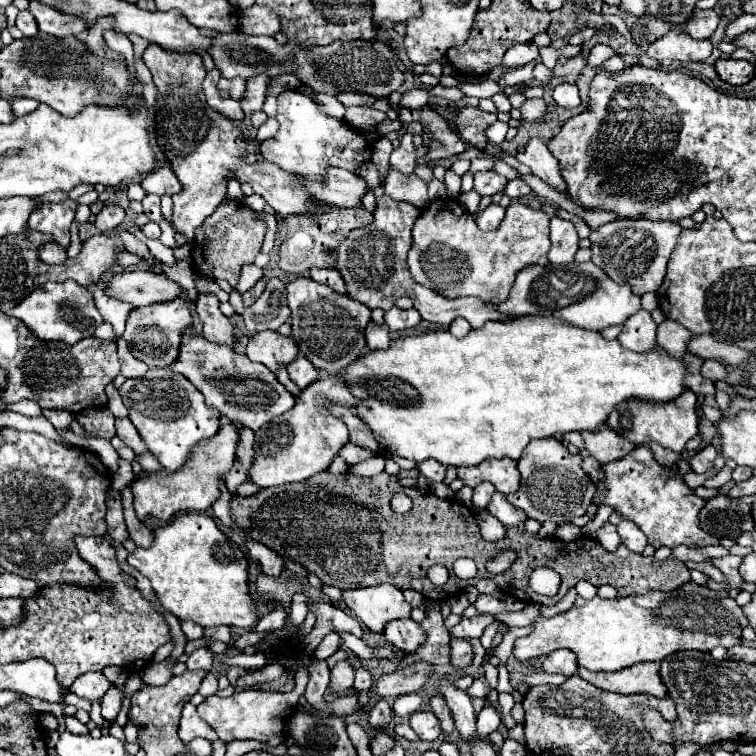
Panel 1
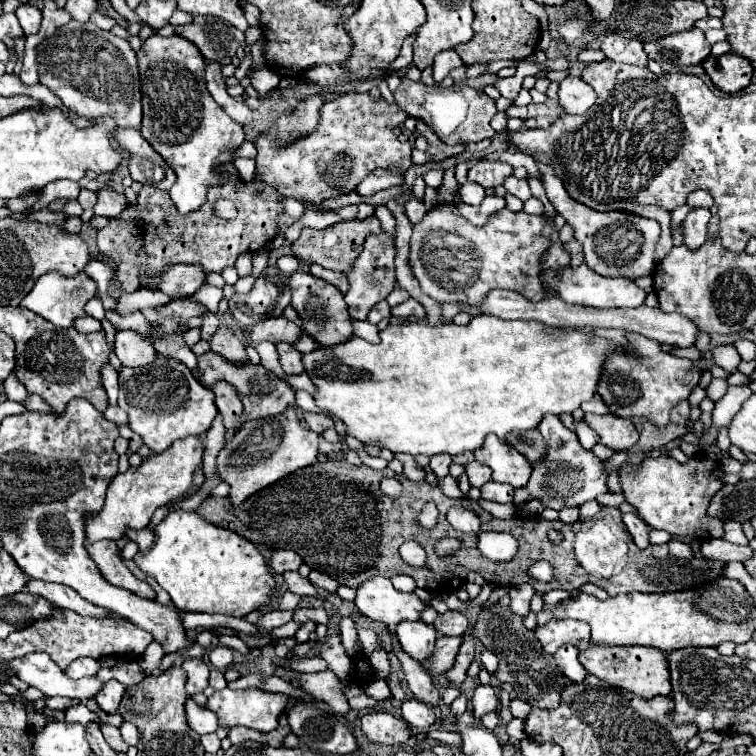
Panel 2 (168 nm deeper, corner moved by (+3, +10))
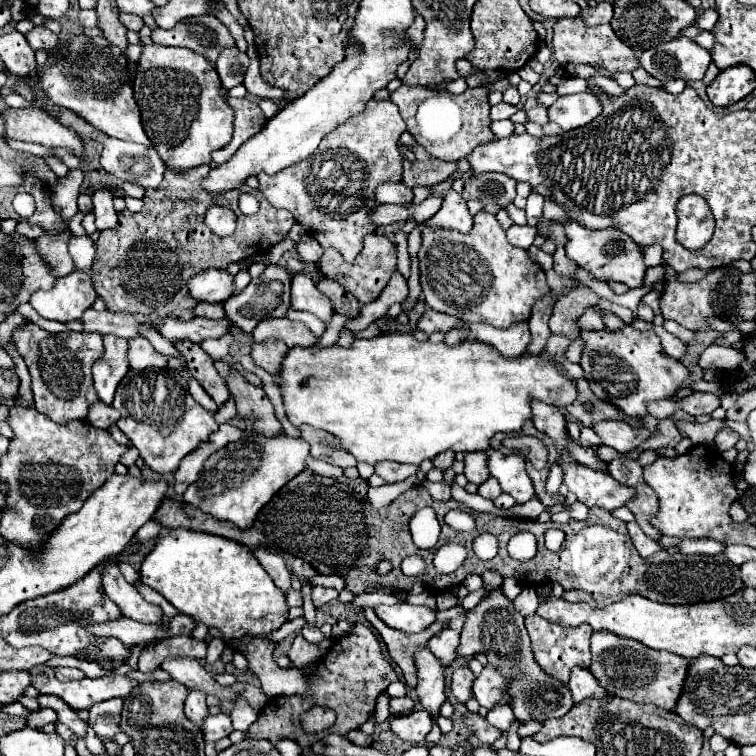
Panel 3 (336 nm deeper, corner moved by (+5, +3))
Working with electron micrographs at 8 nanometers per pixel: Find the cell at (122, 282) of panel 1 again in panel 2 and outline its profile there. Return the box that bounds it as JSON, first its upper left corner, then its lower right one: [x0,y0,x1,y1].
[142,265,208,297]

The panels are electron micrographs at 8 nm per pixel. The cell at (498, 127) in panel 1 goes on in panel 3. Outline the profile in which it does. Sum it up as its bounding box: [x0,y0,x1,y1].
[492,120,514,138]

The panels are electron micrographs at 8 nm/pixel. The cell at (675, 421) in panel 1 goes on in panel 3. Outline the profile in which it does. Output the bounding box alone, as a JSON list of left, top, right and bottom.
[580,326,690,418]

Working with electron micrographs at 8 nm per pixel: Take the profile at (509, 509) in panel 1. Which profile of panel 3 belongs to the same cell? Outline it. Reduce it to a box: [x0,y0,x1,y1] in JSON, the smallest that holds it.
[478,478,502,500]

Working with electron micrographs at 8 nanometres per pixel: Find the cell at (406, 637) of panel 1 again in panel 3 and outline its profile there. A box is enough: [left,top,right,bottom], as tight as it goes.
[414,646,446,714]

